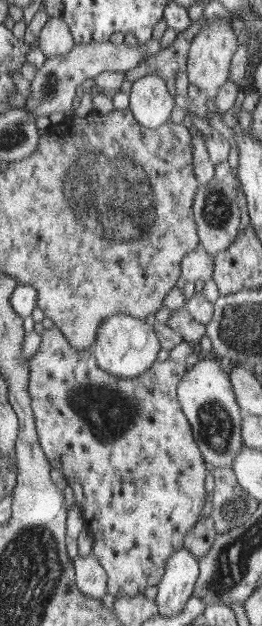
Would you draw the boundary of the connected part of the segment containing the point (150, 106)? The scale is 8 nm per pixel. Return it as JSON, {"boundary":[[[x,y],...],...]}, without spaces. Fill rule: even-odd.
{"boundary":[[[150,73],[134,79],[126,88],[129,90],[127,108],[142,126],[156,129],[164,124],[172,110],[172,96],[162,78]]]}

